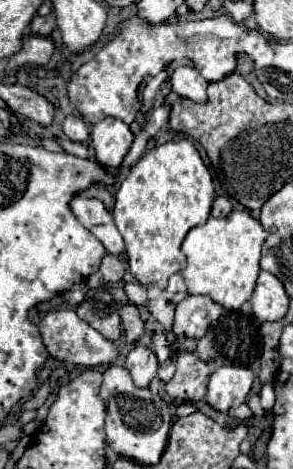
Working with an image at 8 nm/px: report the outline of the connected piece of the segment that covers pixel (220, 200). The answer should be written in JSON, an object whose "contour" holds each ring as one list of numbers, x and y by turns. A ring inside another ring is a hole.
{"contour":[[217,197,215,203,213,203,213,211,211,211,211,215,213,215,213,217,225,217,225,215,229,215,231,211,233,211,231,201,229,201,227,197]]}

